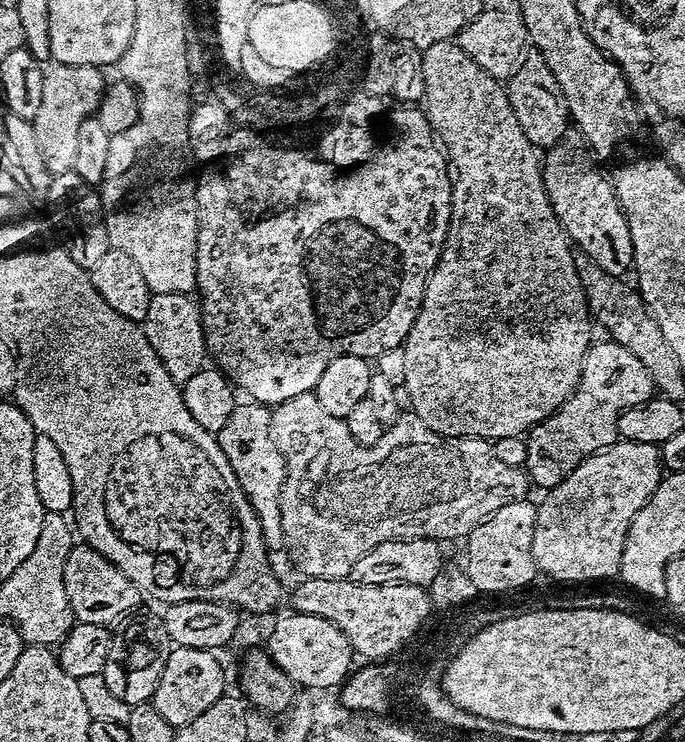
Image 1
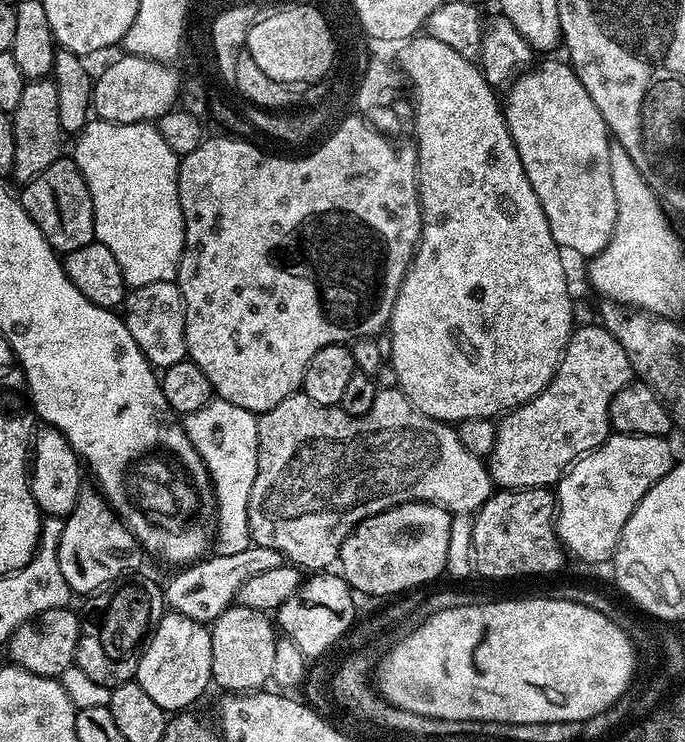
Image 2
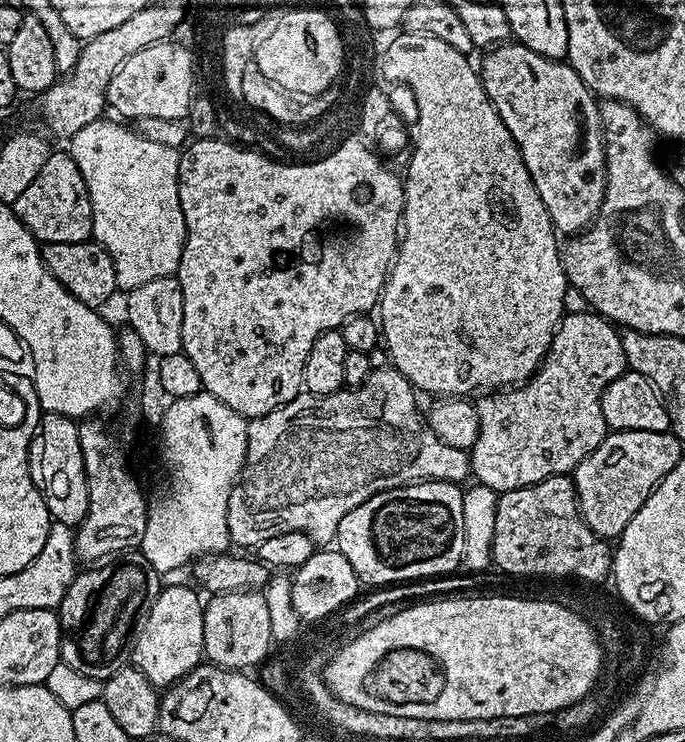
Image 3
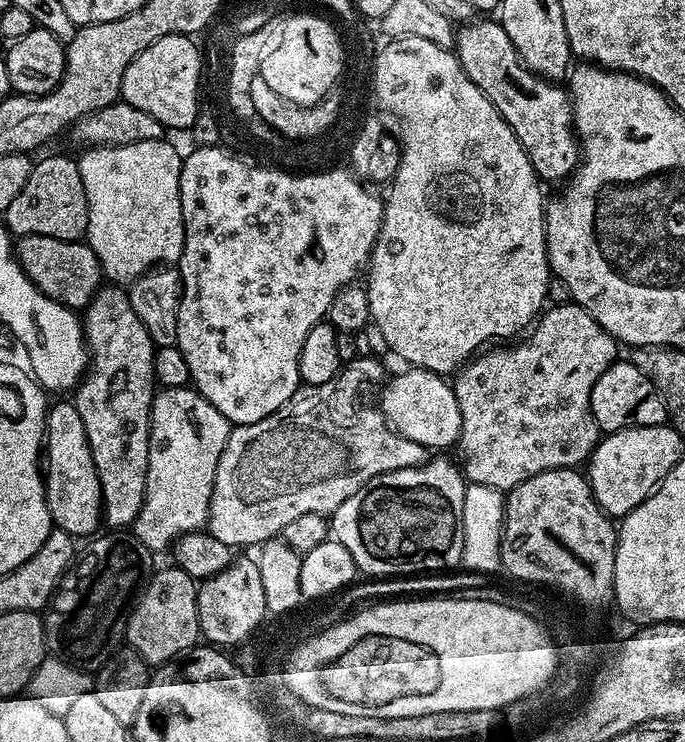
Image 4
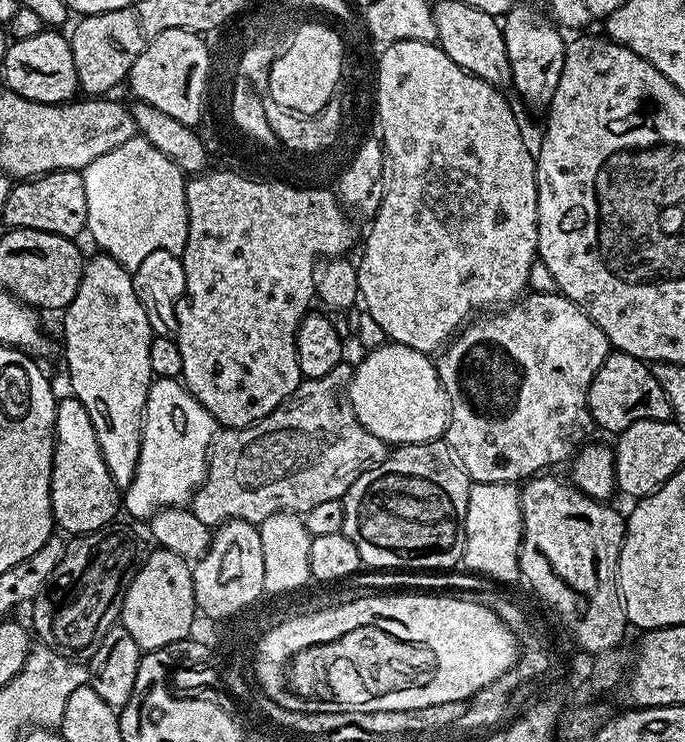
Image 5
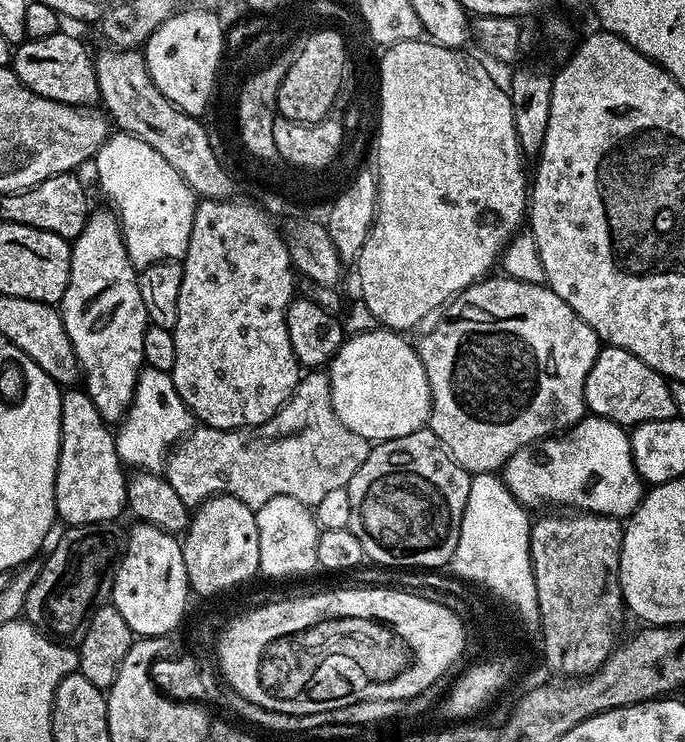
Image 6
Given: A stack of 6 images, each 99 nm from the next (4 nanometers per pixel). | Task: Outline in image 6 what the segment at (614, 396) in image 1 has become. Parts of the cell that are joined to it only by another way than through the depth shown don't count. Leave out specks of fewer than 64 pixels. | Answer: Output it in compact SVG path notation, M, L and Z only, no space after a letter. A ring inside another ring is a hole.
M505 274L496 275L489 275L478 283L471 284L465 292L453 296L446 308L448 317L441 324L434 325L421 338L420 344L415 345L422 366L426 370L426 378L430 382L430 394L432 395L430 427L432 432L447 448L448 453L470 474L478 472L499 473L503 469L504 463L515 452L525 448L527 444L533 444L534 441L542 440L546 436L559 434L572 428L579 420L584 419L586 415L584 402L586 374L590 374L590 366L594 366L594 358L600 353L602 347L602 341L596 335L596 331L590 326L586 326L586 322L582 322L582 318L578 318L578 314L574 314L574 310L570 310L570 306L566 302L562 302L562 298L558 298L558 294L554 294L552 288L544 284L531 284L530 282L515 280L514 277Z

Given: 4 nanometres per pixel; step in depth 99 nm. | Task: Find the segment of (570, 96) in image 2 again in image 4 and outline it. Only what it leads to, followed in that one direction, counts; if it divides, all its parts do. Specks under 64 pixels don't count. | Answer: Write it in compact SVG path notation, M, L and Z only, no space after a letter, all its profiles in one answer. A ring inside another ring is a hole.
M480 18L463 25L457 31L454 51L470 82L474 82L474 86L478 86L478 90L490 98L498 114L502 114L510 130L514 130L541 181L567 181L582 159L582 148L572 122L569 93L559 83L531 72L521 62L518 50L514 50L510 34L506 34L495 19Z

